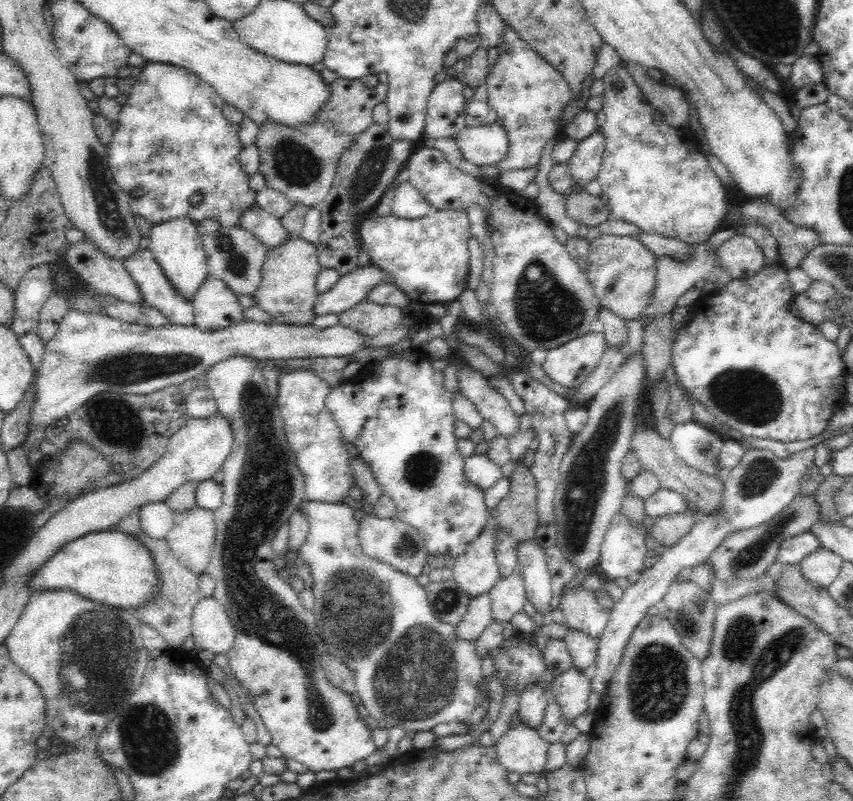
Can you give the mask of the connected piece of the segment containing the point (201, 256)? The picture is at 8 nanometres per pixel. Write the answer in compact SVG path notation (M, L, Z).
M176 217L161 223L153 223L149 236L148 249L162 267L168 282L174 285L174 289L182 294L186 301L193 300L195 292L209 275L206 253L202 246L202 233L196 224L197 222L190 217Z

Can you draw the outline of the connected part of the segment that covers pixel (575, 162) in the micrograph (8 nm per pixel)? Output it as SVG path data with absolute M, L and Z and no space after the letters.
M596 130L576 145L574 154L567 162L573 189L583 189L588 182L597 178L603 161L604 143L604 135Z

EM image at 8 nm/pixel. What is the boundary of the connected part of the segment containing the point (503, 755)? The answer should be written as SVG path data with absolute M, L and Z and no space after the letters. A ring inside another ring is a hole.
M512 725L495 742L498 762L507 770L520 774L534 772L545 774L544 765L548 741L536 729L526 725Z

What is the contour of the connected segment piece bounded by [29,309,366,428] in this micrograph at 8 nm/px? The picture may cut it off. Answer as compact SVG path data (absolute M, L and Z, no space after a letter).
M70 309L59 322L58 332L56 335L50 340L45 342L44 346L44 358L42 358L42 362L40 362L40 368L38 368L38 374L36 374L36 380L33 381L34 391L36 391L36 400L34 400L34 404L32 404L32 412L30 412L30 420L29 426L50 426L54 424L55 421L58 419L64 418L64 416L68 416L79 410L88 400L92 399L94 396L101 394L102 392L114 392L117 394L151 394L156 390L162 390L170 385L179 385L181 382L188 381L192 378L198 378L202 376L206 371L208 371L211 367L214 367L218 362L228 360L228 358L233 357L246 357L248 359L252 359L258 362L264 361L274 361L275 359L278 360L290 360L292 358L330 358L330 357L344 357L350 356L352 354L358 353L358 350L366 348L366 339L360 335L360 332L349 328L348 326L343 326L340 323L336 323L334 326L330 326L328 328L324 328L321 330L320 328L315 328L314 326L310 325L298 325L298 324L288 324L288 323L281 323L276 321L271 321L268 324L264 322L258 322L256 319L242 319L237 323L232 323L232 326L228 326L224 330L206 330L202 331L199 330L196 326L188 325L188 326L180 326L176 324L170 323L168 326L160 326L160 328L153 328L152 326L143 326L142 324L136 323L129 323L124 322L117 318L112 318L108 316L106 313L92 313L92 311L78 311Z

